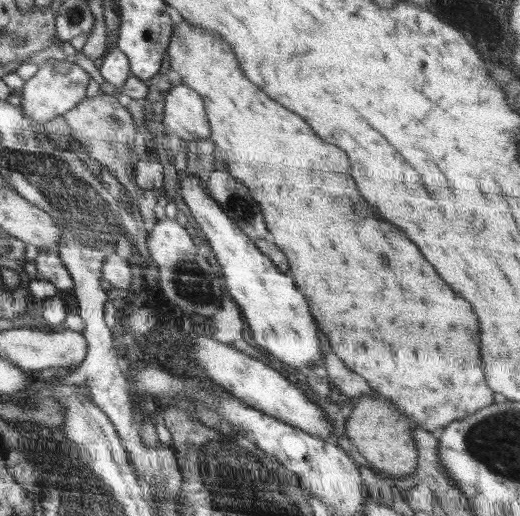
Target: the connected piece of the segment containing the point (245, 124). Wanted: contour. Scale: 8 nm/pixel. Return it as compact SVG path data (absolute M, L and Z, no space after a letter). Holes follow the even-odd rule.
M182 21L170 38L168 56L171 70L178 72L182 83L205 96L209 120L213 120L210 138L216 146L218 165L221 167L221 162L225 162L227 172L233 172L237 180L253 188L251 194L261 200L260 208L265 208L265 220L269 220L269 228L273 228L275 244L289 258L289 270L297 276L301 292L309 296L309 308L313 308L317 324L321 324L321 330L331 340L333 352L345 360L345 366L361 374L379 396L391 400L401 413L417 420L421 428L428 431L445 428L493 404L493 392L485 384L479 358L479 322L471 304L437 276L435 268L423 258L417 246L405 238L399 226L387 220L379 222L375 210L355 188L347 154L333 144L325 144L311 132L301 116L283 108L249 82L231 46L213 32ZM385 266L391 266L395 274L385 276L381 272Z

